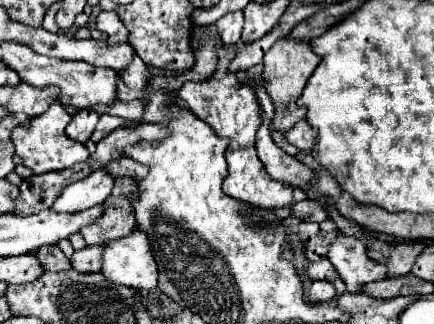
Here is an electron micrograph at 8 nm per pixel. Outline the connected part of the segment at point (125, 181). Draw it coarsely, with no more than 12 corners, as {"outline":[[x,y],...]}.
{"outline":[[116,177],[104,213],[80,229],[86,245],[134,231],[134,181]]}

